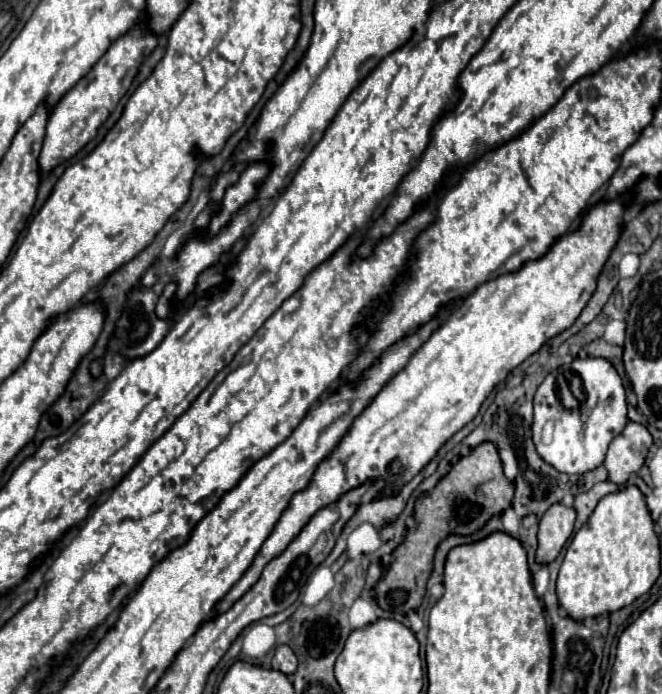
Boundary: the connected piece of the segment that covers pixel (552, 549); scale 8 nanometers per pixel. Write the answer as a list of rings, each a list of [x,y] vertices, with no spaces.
[[[563,503],[551,505],[543,519],[539,521],[539,547],[537,547],[537,561],[539,563],[551,563],[559,551],[563,549],[565,541],[573,533],[573,525],[577,519],[575,507],[567,507]]]

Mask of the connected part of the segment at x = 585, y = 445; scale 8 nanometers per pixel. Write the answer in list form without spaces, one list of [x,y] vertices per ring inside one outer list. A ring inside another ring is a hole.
[[[603,357],[575,359],[551,371],[535,393],[533,441],[537,453],[561,473],[577,475],[591,471],[603,463],[607,445],[623,431],[627,423],[625,387],[615,367]],[[543,421],[555,421],[545,427]]]

